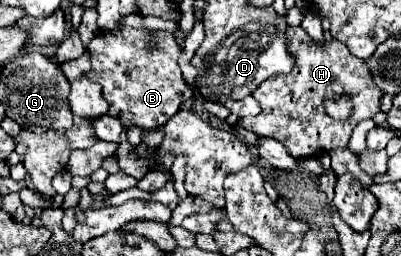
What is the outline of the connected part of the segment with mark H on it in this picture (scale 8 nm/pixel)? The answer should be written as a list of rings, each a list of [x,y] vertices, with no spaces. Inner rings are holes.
[[[287,27],[287,45],[297,57],[293,71],[289,75],[277,75],[263,81],[253,91],[253,97],[259,101],[263,111],[257,117],[241,119],[239,125],[257,133],[259,137],[277,139],[295,159],[313,155],[321,157],[331,149],[347,147],[353,127],[361,119],[373,117],[381,107],[383,93],[369,77],[369,67],[359,57],[353,57],[347,45],[341,45],[341,41],[331,39],[317,43],[303,27]],[[343,93],[351,95],[353,99],[353,115],[349,121],[335,121],[325,113],[323,99],[339,97]]]

